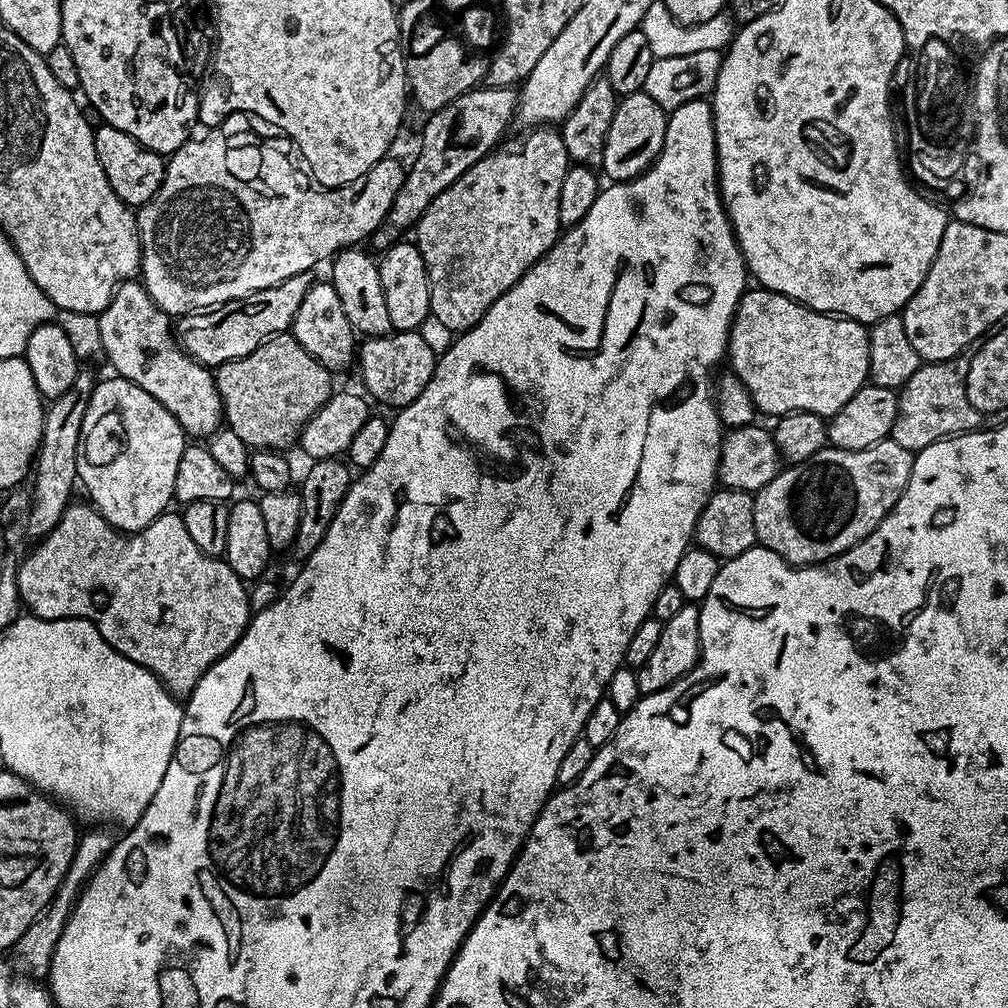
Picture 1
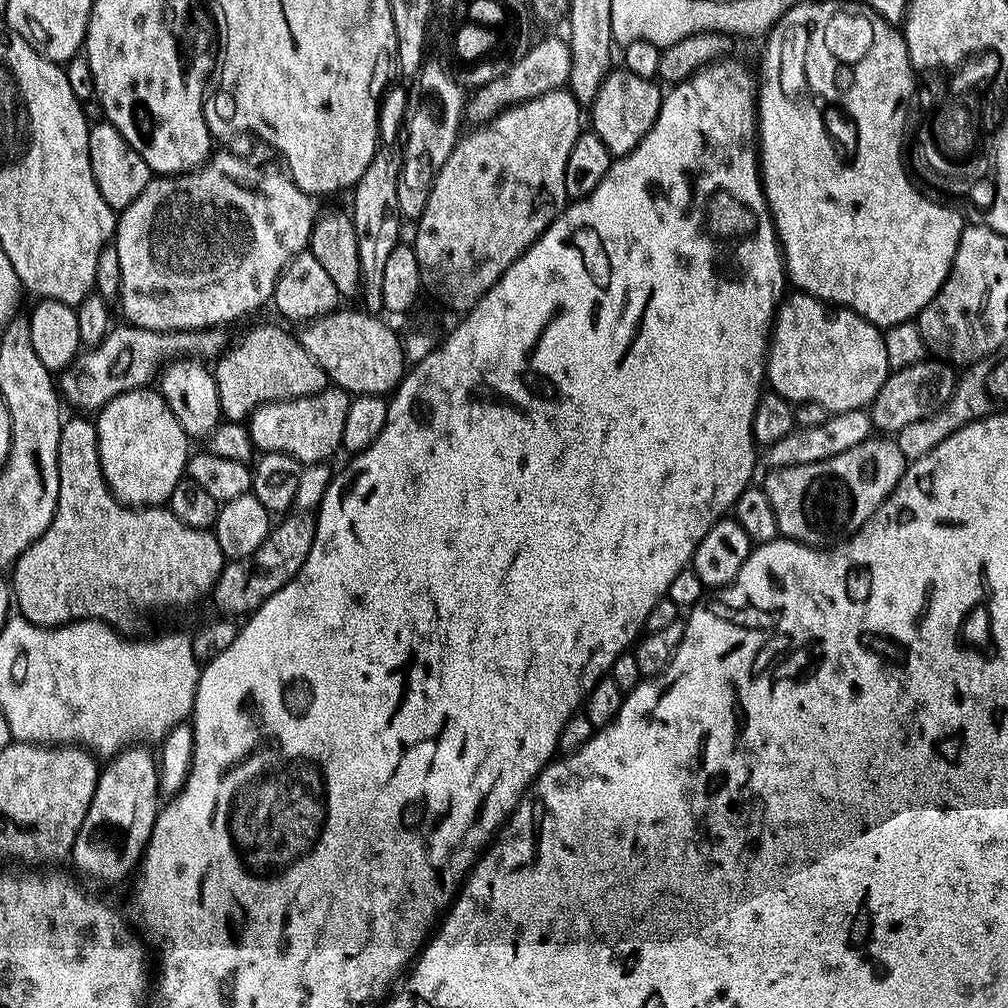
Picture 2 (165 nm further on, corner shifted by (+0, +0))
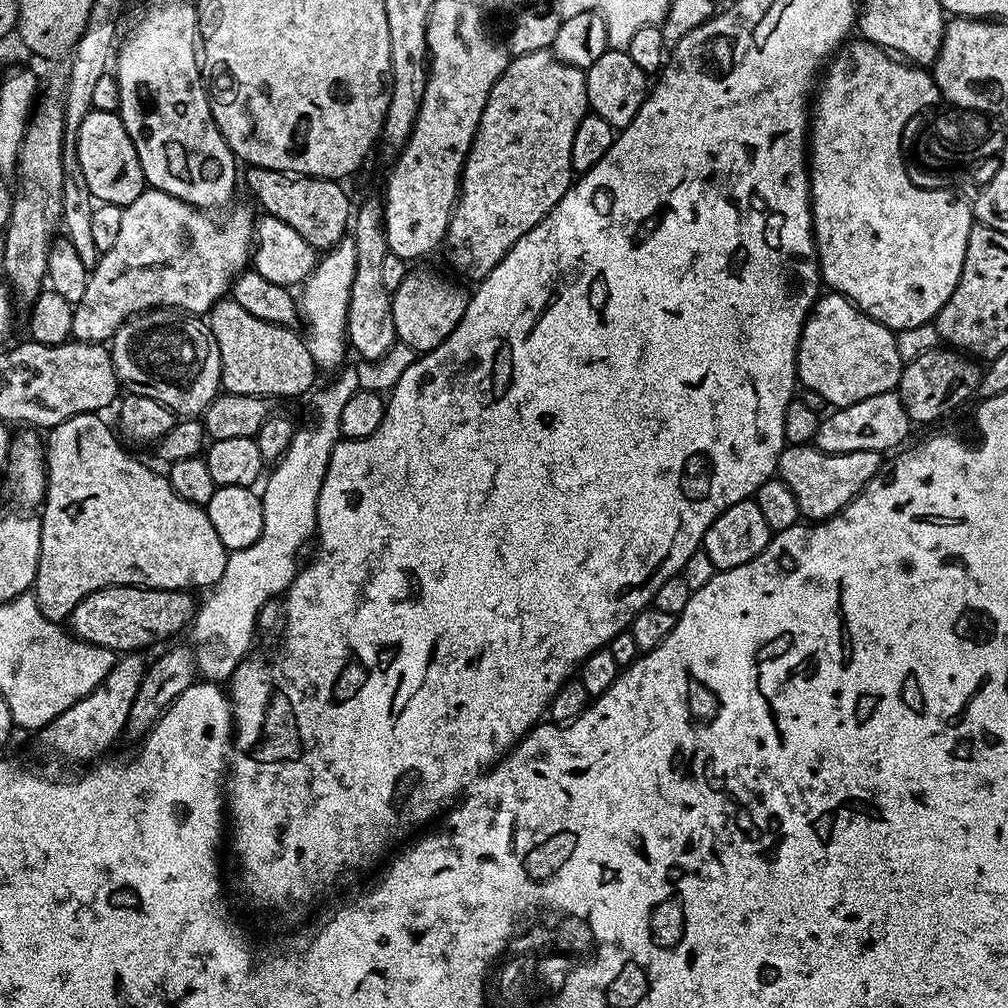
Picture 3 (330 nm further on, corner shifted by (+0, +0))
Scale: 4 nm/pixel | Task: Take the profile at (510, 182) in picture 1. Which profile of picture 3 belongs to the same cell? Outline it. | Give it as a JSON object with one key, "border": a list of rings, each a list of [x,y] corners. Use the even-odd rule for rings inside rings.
{"border":[[[551,51],[531,52],[512,56],[498,82],[494,82],[464,163],[460,195],[456,197],[456,207],[452,209],[442,245],[442,252],[448,255],[453,270],[461,272],[471,282],[484,280],[486,274],[502,262],[514,242],[538,226],[574,183],[570,146],[574,146],[574,130],[578,130],[578,122],[590,112],[585,75],[585,69],[561,64]]]}

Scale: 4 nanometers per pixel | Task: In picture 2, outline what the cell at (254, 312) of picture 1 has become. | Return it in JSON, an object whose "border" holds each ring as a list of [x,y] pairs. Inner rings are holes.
{"border":[[[220,326],[174,332],[123,327],[113,327],[104,341],[98,346],[81,351],[76,359],[59,373],[58,391],[67,403],[69,400],[76,407],[76,410],[99,410],[105,408],[114,398],[118,398],[118,394],[126,394],[135,388],[151,385],[161,369],[177,358],[216,358],[226,348],[225,329]]]}

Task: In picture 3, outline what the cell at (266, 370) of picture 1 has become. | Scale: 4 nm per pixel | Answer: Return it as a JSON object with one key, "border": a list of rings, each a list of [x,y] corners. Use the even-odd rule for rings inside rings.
{"border":[[[231,298],[222,299],[212,307],[210,327],[218,342],[220,383],[225,393],[273,398],[313,391],[318,367],[301,333],[299,336],[292,332],[296,330],[283,324],[262,322],[262,318],[254,318],[254,314],[242,310]]]}

